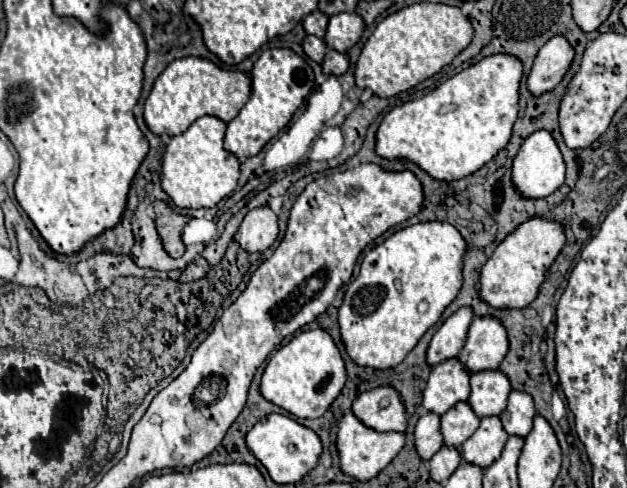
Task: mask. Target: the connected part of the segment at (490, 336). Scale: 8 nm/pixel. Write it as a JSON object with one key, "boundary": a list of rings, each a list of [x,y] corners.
{"boundary":[[[473,318],[465,346],[459,352],[459,362],[467,372],[495,370],[509,350],[507,332],[495,318]]]}

